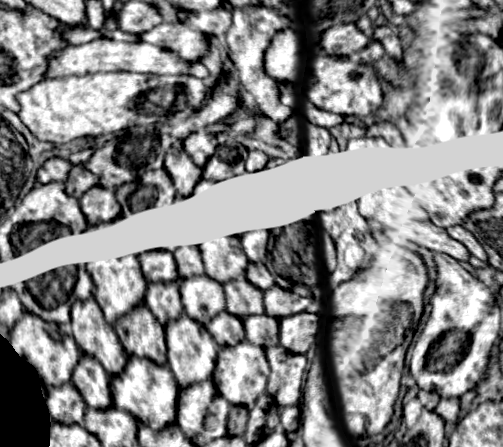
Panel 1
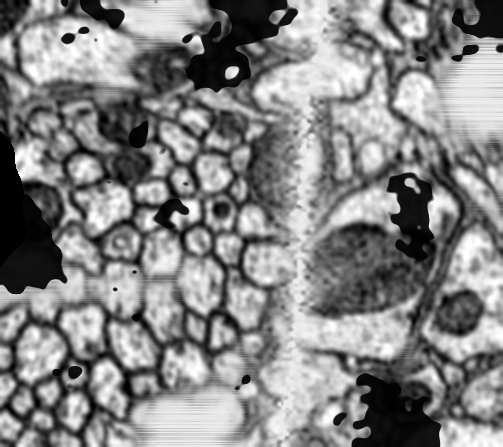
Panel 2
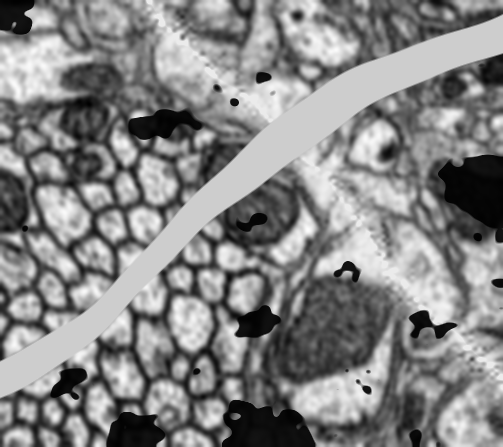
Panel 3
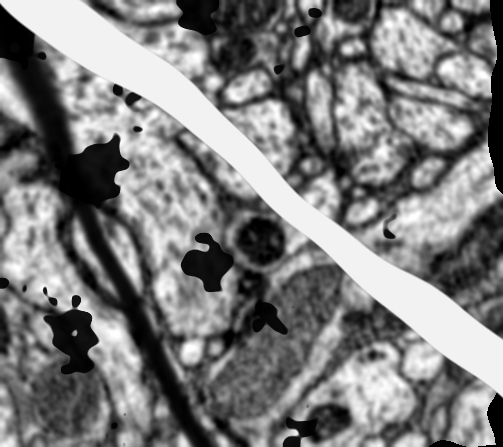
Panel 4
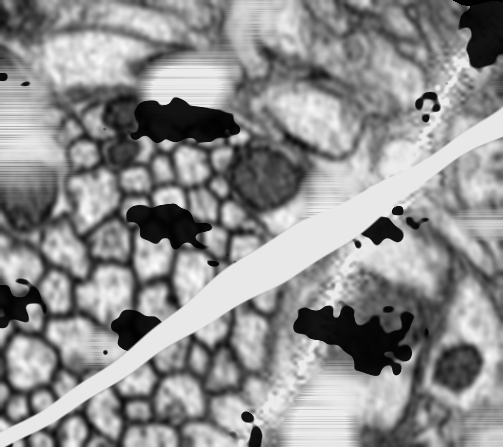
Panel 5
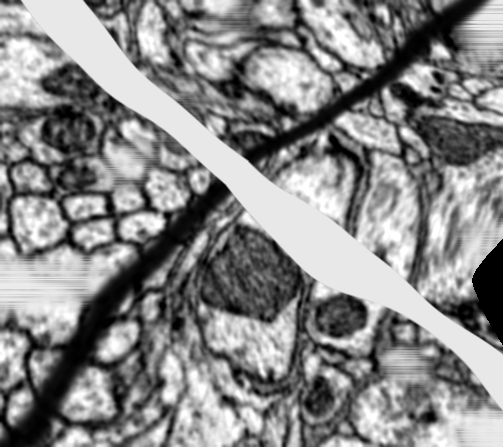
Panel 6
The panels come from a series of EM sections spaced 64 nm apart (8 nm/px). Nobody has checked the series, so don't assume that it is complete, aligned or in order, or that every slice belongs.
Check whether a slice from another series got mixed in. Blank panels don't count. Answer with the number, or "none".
4

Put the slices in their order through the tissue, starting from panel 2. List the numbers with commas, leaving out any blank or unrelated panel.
2, 5, 1, 6, 3

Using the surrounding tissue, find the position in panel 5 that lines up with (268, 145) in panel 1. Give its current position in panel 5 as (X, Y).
(253, 124)

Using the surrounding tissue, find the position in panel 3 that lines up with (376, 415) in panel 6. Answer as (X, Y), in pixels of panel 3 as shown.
(461, 425)

